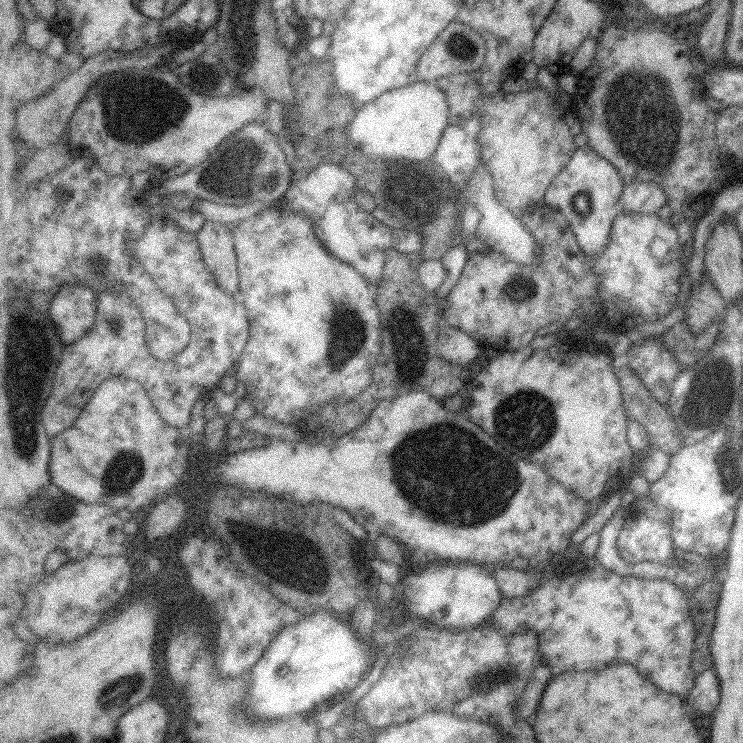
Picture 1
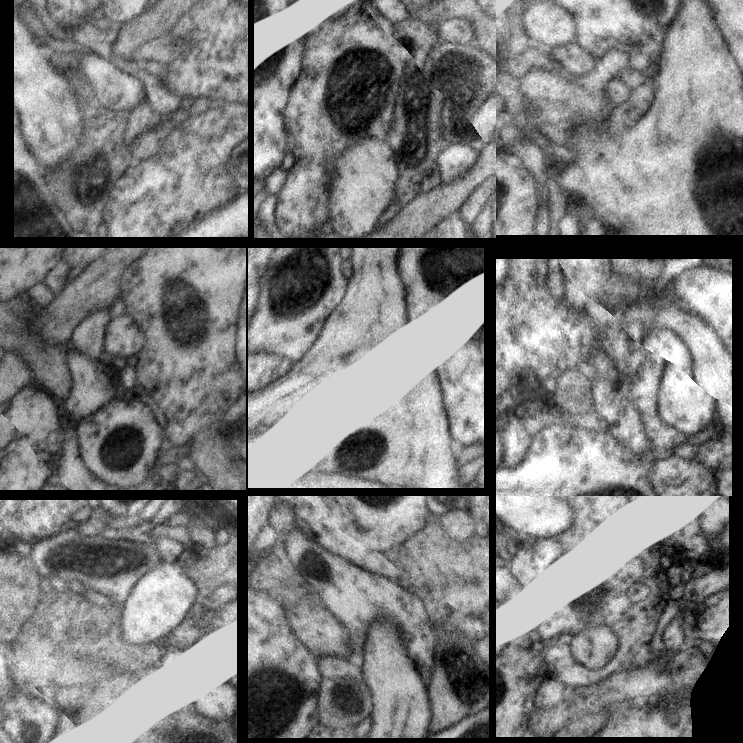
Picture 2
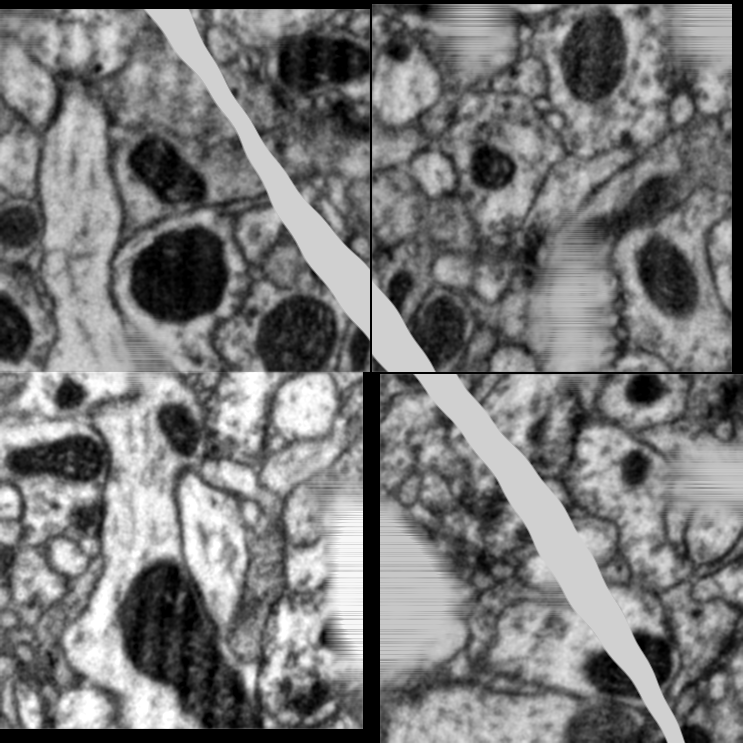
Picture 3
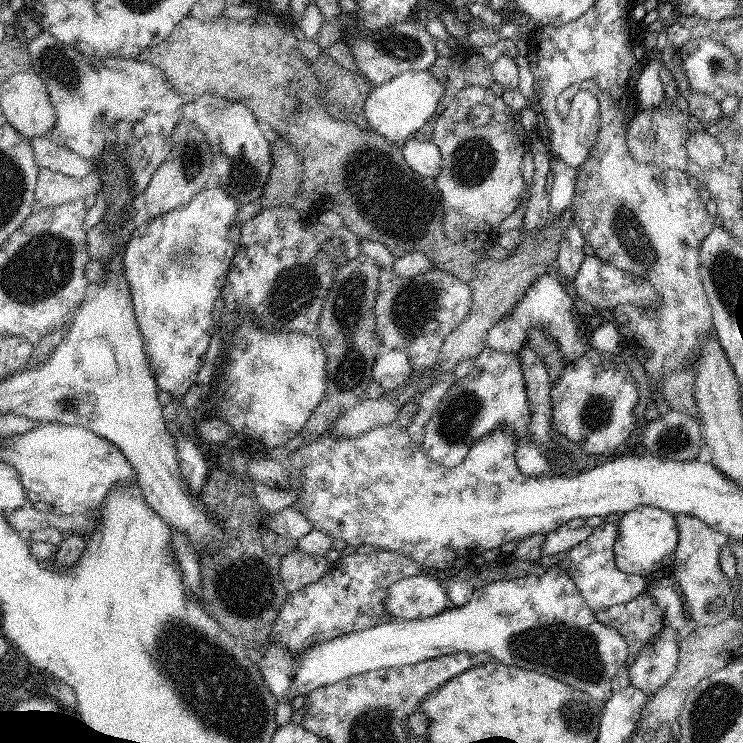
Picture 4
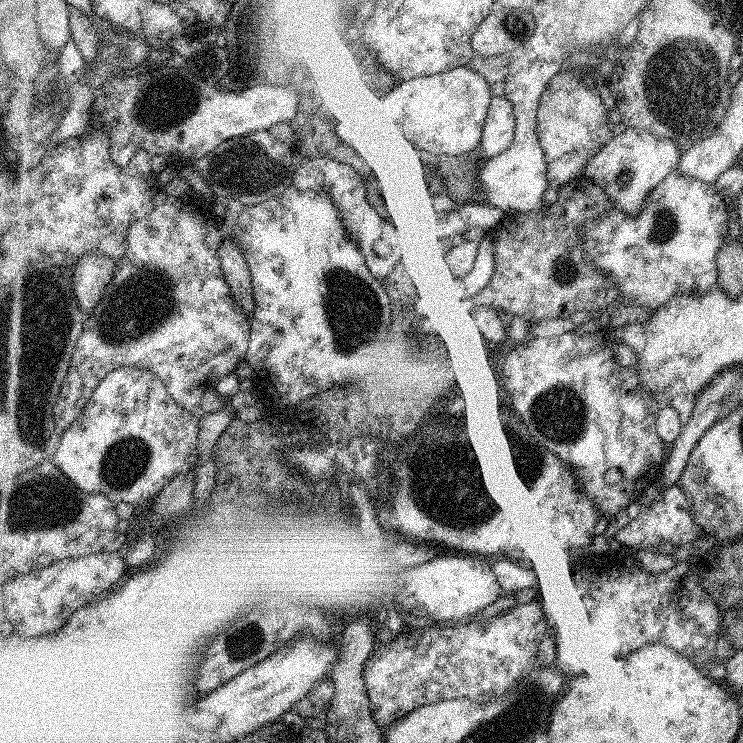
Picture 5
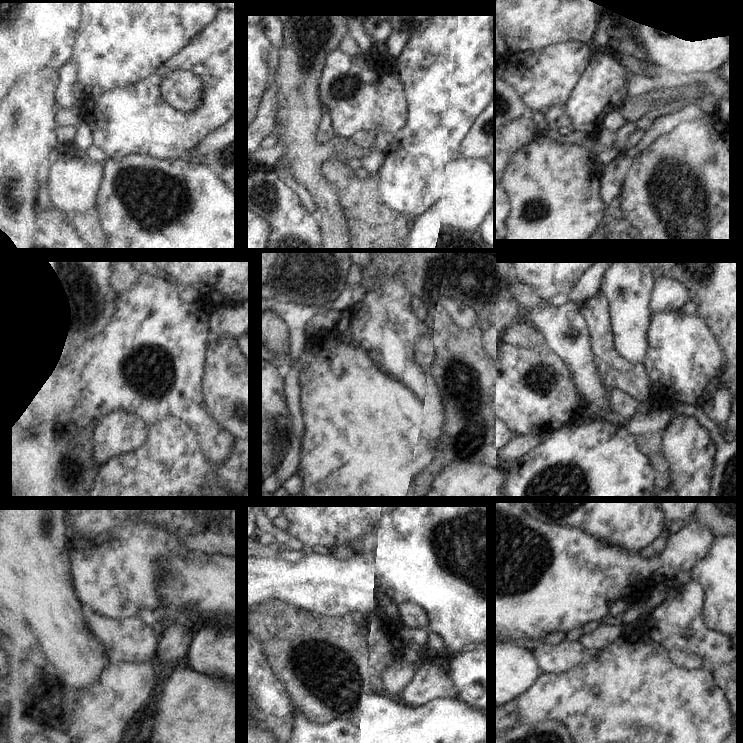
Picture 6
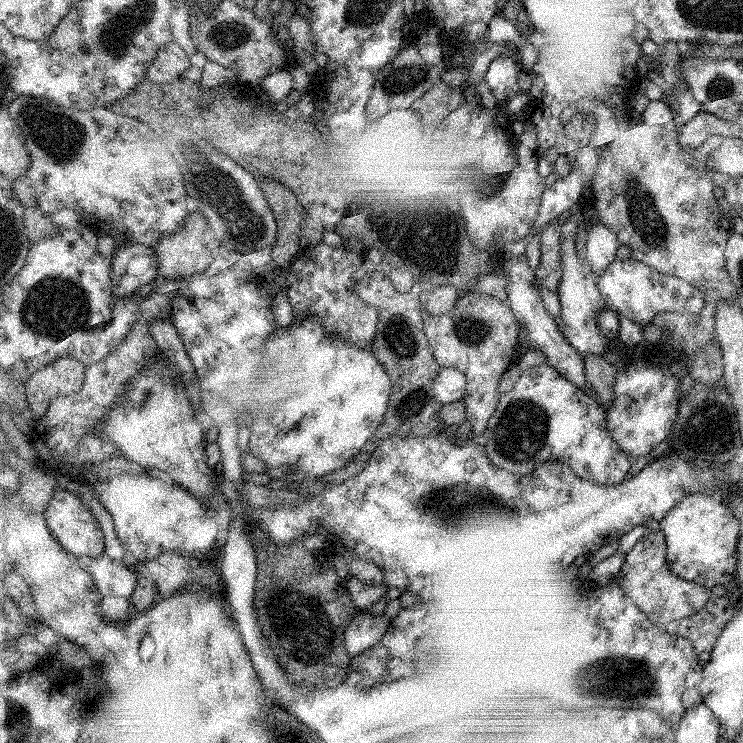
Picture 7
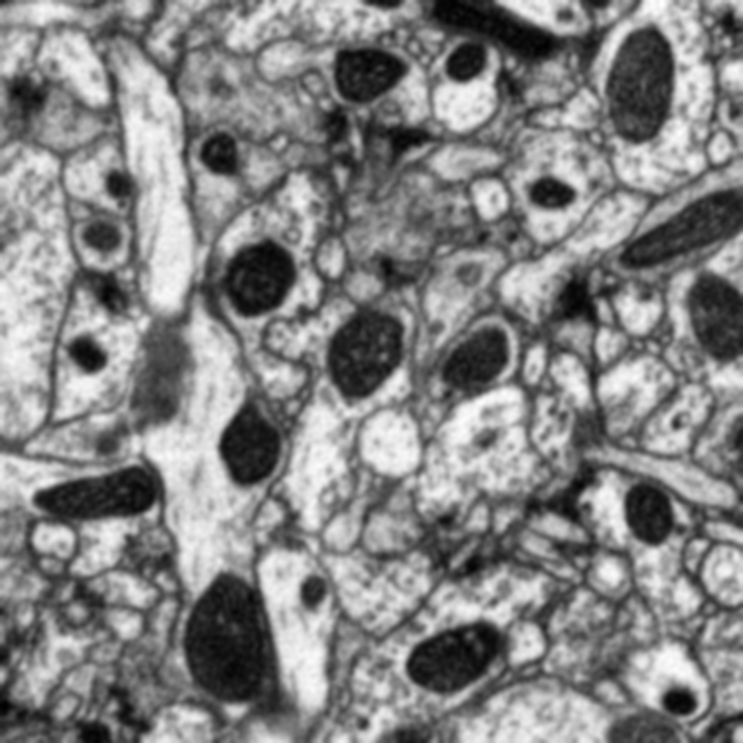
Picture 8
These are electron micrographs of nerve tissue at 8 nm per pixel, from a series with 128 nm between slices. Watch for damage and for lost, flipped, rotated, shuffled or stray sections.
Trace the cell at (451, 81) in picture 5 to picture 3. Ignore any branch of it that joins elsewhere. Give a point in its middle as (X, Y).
(406, 84)

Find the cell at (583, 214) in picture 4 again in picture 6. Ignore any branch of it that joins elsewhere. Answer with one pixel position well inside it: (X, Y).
(691, 195)

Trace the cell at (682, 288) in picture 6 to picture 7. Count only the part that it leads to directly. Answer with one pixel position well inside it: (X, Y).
(603, 244)

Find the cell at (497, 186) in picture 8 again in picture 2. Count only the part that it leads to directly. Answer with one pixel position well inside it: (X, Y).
(217, 700)

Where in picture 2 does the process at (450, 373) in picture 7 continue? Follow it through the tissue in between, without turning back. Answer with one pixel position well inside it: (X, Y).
(456, 160)

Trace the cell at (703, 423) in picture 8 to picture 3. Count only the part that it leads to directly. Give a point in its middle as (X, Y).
(651, 392)

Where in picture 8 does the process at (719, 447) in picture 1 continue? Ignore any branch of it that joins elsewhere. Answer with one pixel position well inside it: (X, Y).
(728, 572)

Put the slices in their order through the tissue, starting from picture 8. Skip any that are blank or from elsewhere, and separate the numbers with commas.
8, 3, 2, 4, 7, 6, 1, 5

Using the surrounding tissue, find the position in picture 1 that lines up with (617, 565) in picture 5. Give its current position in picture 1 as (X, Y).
(586, 579)

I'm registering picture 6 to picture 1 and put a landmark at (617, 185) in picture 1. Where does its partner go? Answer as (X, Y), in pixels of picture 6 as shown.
(653, 269)

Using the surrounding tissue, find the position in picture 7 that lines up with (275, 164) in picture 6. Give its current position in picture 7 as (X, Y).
(177, 105)

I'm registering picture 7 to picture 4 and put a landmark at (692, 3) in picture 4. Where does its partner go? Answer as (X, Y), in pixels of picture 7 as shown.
(691, 31)

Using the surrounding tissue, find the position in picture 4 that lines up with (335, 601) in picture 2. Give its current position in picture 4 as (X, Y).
(64, 88)

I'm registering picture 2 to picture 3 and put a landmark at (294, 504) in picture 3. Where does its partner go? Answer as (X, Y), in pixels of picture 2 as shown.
(138, 82)

